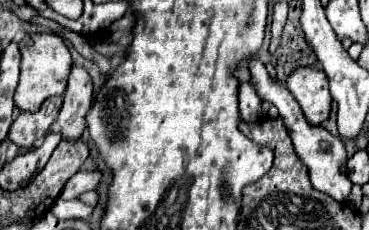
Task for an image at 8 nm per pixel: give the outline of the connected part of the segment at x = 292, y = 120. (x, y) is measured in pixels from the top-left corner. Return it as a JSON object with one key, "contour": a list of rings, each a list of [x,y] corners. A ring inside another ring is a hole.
{"contour":[[[250,57],[248,59],[248,71],[250,71],[250,81],[258,93],[258,97],[262,101],[268,101],[272,103],[280,117],[284,119],[284,125],[292,137],[292,143],[294,143],[294,149],[298,153],[298,157],[302,159],[302,163],[308,167],[310,171],[310,181],[314,185],[314,189],[330,195],[332,199],[344,203],[350,195],[350,189],[352,189],[352,183],[350,179],[344,175],[344,163],[346,163],[346,147],[344,147],[344,141],[336,135],[332,135],[330,131],[326,131],[322,125],[310,125],[306,119],[304,119],[304,113],[300,111],[300,105],[296,103],[296,99],[292,99],[292,93],[280,85],[276,79],[272,79],[264,67],[264,63],[256,57]]]}

